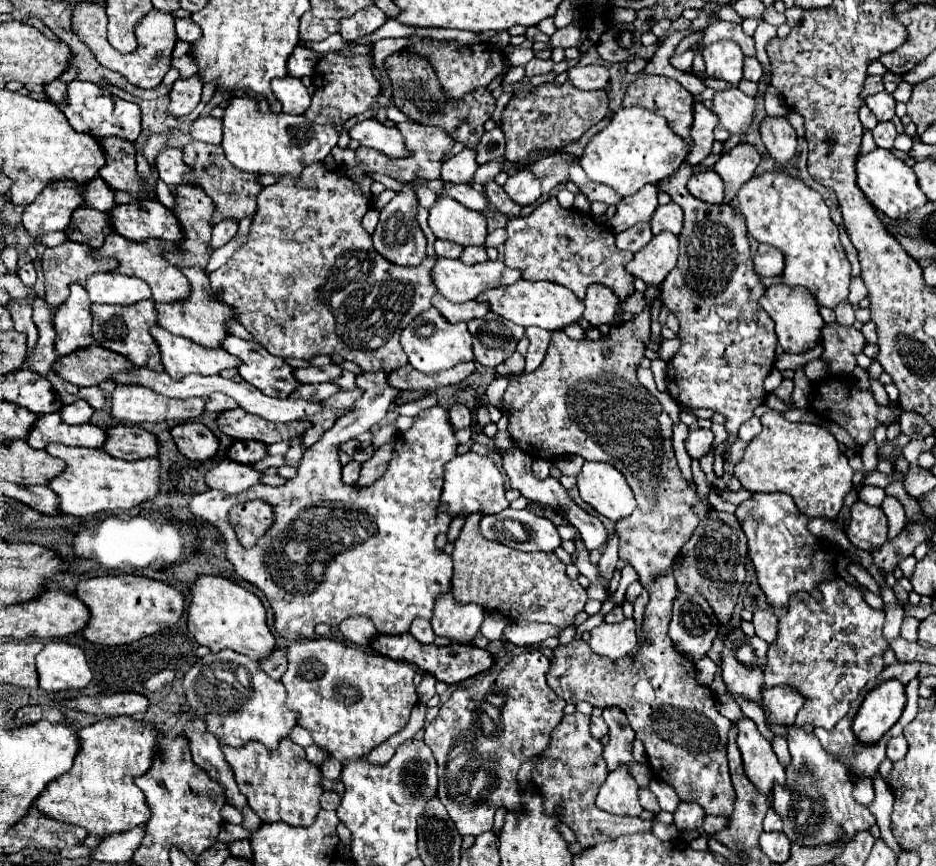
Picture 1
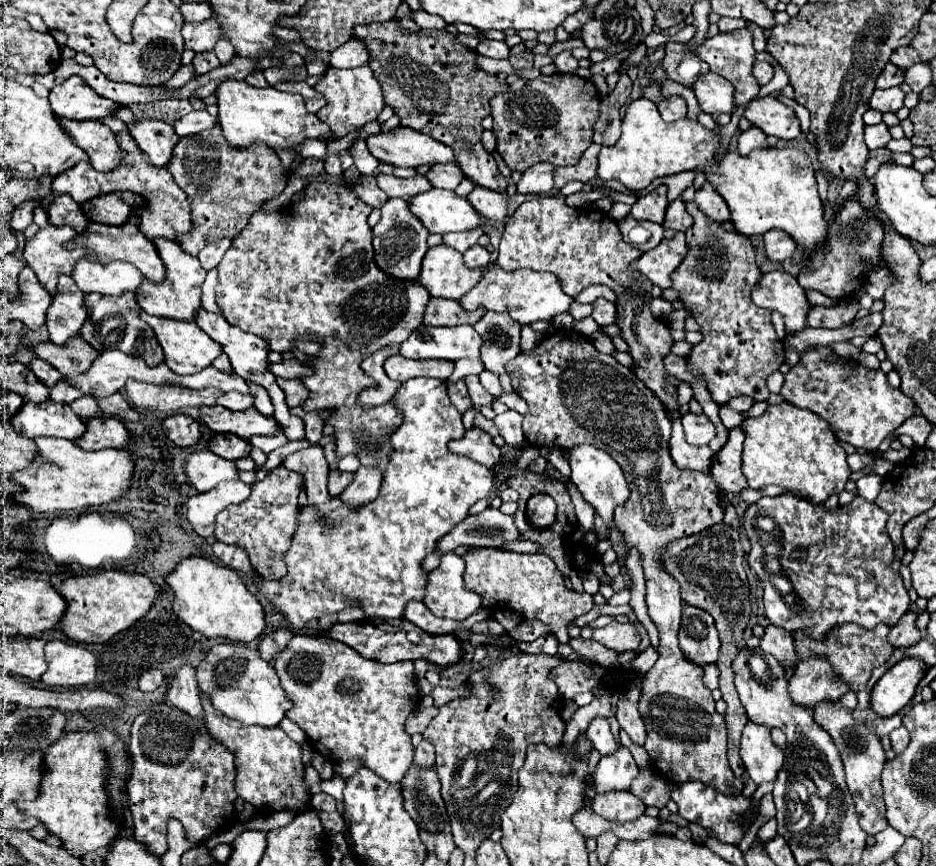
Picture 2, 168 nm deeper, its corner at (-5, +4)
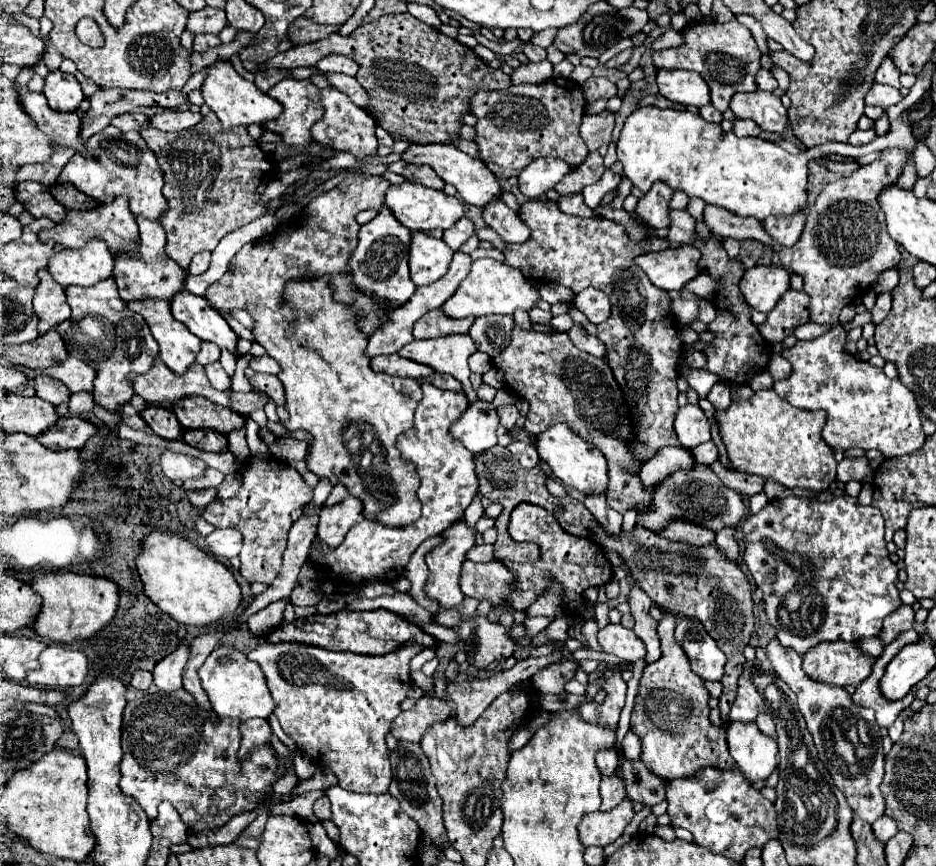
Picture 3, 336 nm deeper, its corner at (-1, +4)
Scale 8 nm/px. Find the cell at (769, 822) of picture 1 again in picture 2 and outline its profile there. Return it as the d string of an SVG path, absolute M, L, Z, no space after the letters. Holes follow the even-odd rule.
M771 817L761 829L759 829L759 839L761 841L769 841L769 839L773 839L777 835L777 821L775 821L775 817Z

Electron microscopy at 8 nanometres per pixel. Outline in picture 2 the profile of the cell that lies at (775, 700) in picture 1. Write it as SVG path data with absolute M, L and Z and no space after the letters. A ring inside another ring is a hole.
M811 657L805 663L799 663L789 679L787 691L791 701L801 707L815 707L815 703L827 703L841 699L849 689L847 685L831 673L827 661Z

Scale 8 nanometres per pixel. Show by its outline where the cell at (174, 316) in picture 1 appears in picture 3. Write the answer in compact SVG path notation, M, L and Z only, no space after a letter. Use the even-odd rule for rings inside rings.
M141 215L135 217L139 227L139 251L115 255L115 271L113 279L119 289L119 297L123 301L131 299L143 299L143 297L157 297L171 301L171 297L179 291L183 291L183 281L187 277L187 271L181 269L177 263L173 263L165 253L165 231L157 221L143 219Z

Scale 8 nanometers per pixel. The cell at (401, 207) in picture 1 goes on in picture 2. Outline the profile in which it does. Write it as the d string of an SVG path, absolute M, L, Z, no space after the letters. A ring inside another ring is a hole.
M387 199L387 203L381 207L381 219L373 227L375 263L387 275L393 275L399 279L417 279L423 255L429 251L427 237L429 237L427 227L423 227L419 219L411 215L411 209L407 207L405 199Z

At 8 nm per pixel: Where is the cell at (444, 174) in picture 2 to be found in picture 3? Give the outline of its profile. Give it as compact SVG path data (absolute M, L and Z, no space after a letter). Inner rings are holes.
M397 161L397 163L389 165L389 171L397 173L397 175L403 175L407 181L421 183L421 185L431 187L431 189L443 189L445 187L443 179L439 179L435 175L435 171L431 171L431 167L419 167L419 165L413 165L413 163Z

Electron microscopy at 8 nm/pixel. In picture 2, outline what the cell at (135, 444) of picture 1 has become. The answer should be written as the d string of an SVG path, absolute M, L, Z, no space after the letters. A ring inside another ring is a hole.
M95 417L87 421L85 435L75 443L87 451L127 449L133 443L133 435L123 421L115 417Z

